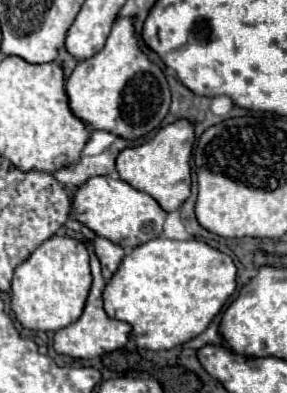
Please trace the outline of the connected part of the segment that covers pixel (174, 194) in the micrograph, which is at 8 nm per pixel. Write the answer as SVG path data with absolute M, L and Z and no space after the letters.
M181 119L177 123L171 123L163 129L159 129L159 133L151 141L139 145L139 147L123 149L115 161L115 171L119 173L121 181L129 183L137 191L151 195L161 205L163 211L173 213L189 197L189 189L191 189L189 159L191 159L193 141L195 141L193 125L185 119Z

